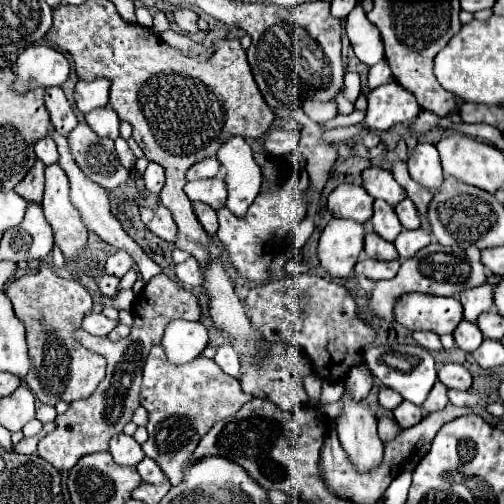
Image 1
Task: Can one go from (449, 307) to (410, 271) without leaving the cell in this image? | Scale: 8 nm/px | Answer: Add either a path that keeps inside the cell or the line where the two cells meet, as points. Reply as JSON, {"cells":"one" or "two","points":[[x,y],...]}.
{"cells":"two","points":[[395,323],[393,313],[394,306],[395,303],[398,301],[398,298],[403,297],[404,294],[424,293],[436,296],[458,297]]}

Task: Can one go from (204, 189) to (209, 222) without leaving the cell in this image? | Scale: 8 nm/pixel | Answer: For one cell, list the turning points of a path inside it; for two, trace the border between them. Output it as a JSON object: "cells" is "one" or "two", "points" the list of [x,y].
{"cells":"two","points":[[193,203],[201,202],[204,204],[208,204],[208,206],[211,206],[215,211],[217,211]]}

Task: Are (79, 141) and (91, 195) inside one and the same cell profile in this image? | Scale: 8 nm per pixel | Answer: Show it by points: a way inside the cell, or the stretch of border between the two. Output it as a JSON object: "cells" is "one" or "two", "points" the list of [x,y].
{"cells":"two","points":[[67,137],[74,160],[80,167],[80,170],[90,180],[102,186],[108,192]]}

